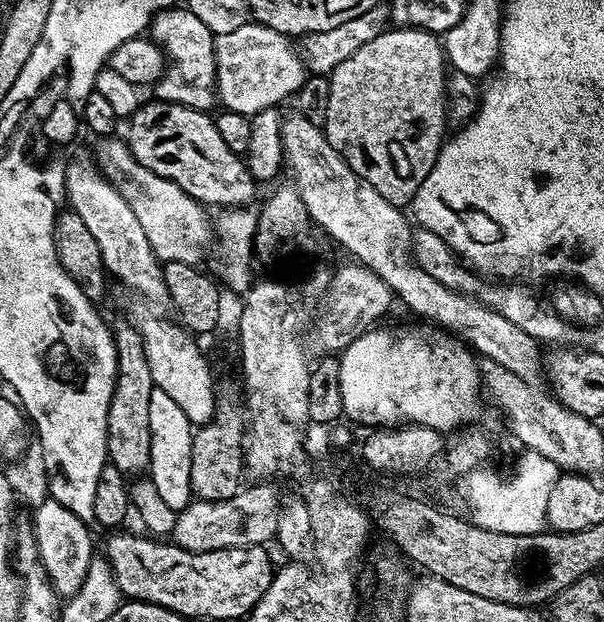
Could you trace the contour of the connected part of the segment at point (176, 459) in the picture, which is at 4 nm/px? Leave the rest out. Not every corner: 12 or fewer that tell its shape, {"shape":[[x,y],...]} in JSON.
{"shape":[[156,393],[150,478],[165,505],[192,502],[193,425]]}

